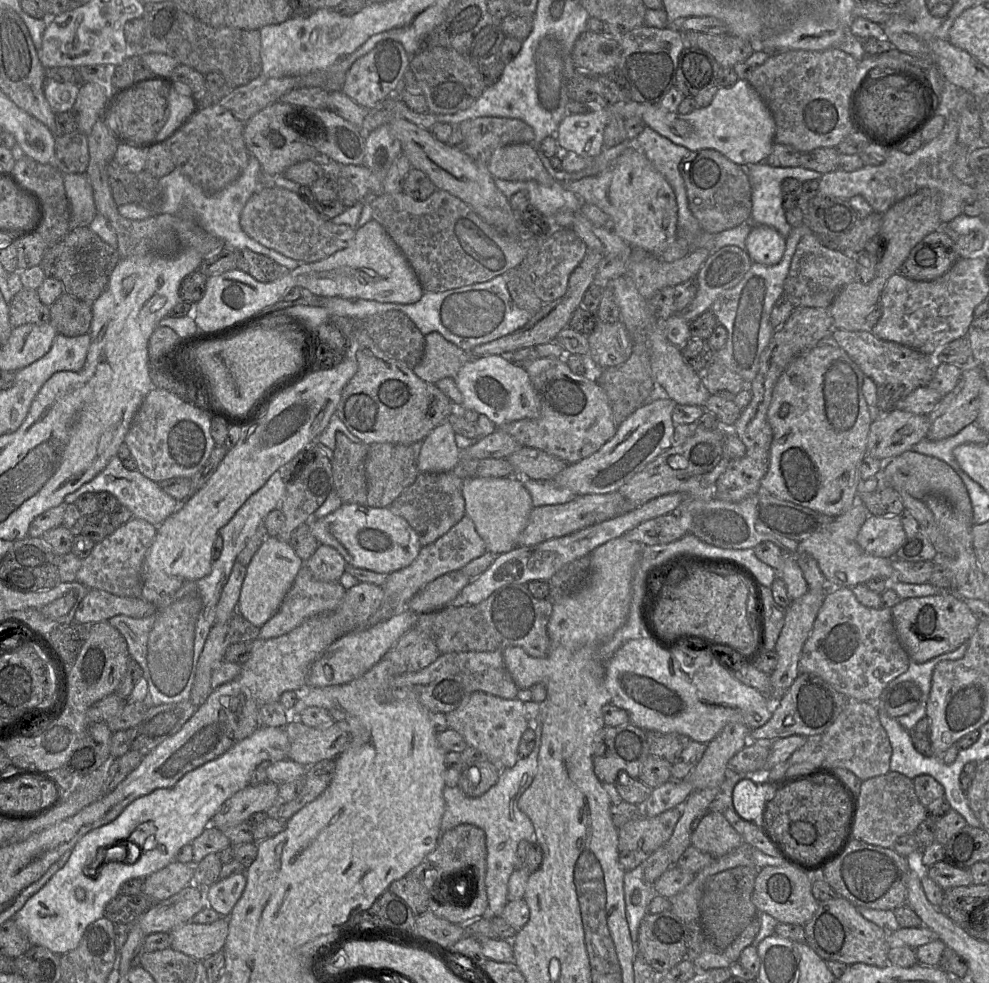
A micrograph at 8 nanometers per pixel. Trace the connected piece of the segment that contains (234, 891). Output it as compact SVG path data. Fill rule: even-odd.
M245 873L218 879L204 890L206 906L214 909L222 917L228 917L240 899L246 884L247 878Z

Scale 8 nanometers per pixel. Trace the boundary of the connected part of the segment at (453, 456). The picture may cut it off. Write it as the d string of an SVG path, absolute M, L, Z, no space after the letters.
M449 422L434 428L423 440L418 458L419 473L452 472L460 461L455 432Z

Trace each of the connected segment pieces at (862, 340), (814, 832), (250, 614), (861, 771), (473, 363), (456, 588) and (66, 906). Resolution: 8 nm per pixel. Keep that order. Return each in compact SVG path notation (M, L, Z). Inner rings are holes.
M834 328L832 338L858 365L864 375L871 378L877 386L877 413L888 412L898 401L916 388L926 386L933 379L937 362L934 356L896 342L877 338L871 331L848 331Z
M819 775L812 780L790 784L768 803L765 820L771 834L792 857L815 864L840 846L847 826L850 805L834 779Z
M271 536L267 537L247 567L237 612L261 628L281 606L302 566L303 560L297 556L288 542Z
M851 700L838 718L821 735L825 760L821 766L836 771L844 768L864 781L890 771L892 747L874 702Z
M502 355L470 357L454 381L463 397L462 410L485 415L497 428L508 422L536 418L540 414L540 401L528 373L522 365Z
M460 570L441 575L418 591L409 601L408 610L417 614L440 610L455 599L470 581Z
M260 727L221 756L186 773L174 786L135 799L113 821L80 838L67 863L12 919L32 946L45 947L58 955L76 949L86 928L104 917L106 905L119 894L125 881L145 879L175 861L181 847L202 834L221 805L250 784L261 762L284 760L289 750L284 727ZM101 848L105 848L104 861L95 864ZM121 848L126 849L126 861L116 859Z

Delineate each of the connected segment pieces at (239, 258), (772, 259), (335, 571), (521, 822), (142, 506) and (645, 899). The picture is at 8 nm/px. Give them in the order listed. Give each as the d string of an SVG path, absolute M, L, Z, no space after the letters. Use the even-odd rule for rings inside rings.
M251 250L235 251L236 267L259 282L271 282L289 272L287 268L262 254Z
M754 224L745 244L745 251L754 263L775 265L784 255L786 238L770 226Z
M320 544L314 554L304 562L316 580L337 582L345 571L346 561L333 547Z
M546 699L539 704L540 711L536 719L529 721L529 726L535 731L536 741L533 751L527 757L519 758L513 767L501 769L498 781L479 797L465 795L458 786L445 786L443 789L445 812L440 824L439 841L445 832L459 824L472 824L485 832L487 849L485 886L488 907L487 915L483 917L501 915L508 902L508 881L517 866L518 843L523 839L535 843L534 825L529 817L520 810L518 800L531 785L537 773L542 723L546 716Z
M113 456L106 467L92 480L83 484L73 493L64 497L66 504L74 503L84 493L109 492L114 495L121 505L126 506L133 514L133 517L141 518L154 526L159 526L167 517L173 514L181 502L166 494L157 482L150 480L138 470L127 470L121 459Z
M644 862L636 868L626 871L624 876L624 896L626 916L633 944L635 957L637 953L638 930L643 918L649 913L648 906L658 894L654 884L648 882L644 876Z

